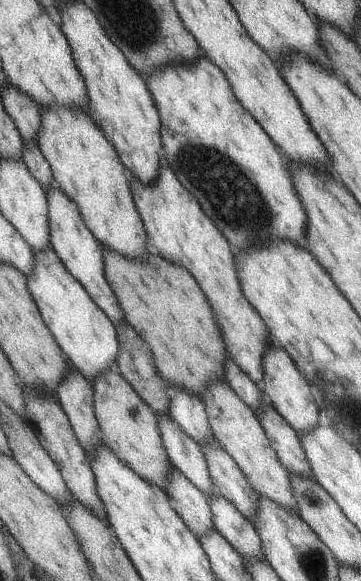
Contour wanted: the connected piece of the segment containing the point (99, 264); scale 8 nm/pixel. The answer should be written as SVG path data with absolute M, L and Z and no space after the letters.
M57 186L47 189L46 198L48 203L49 247L55 250L66 270L81 283L97 307L100 307L105 315L109 316L115 327L120 326L125 322L124 313L105 277L103 247L100 241L97 241L97 238L89 231L80 214L79 206Z

